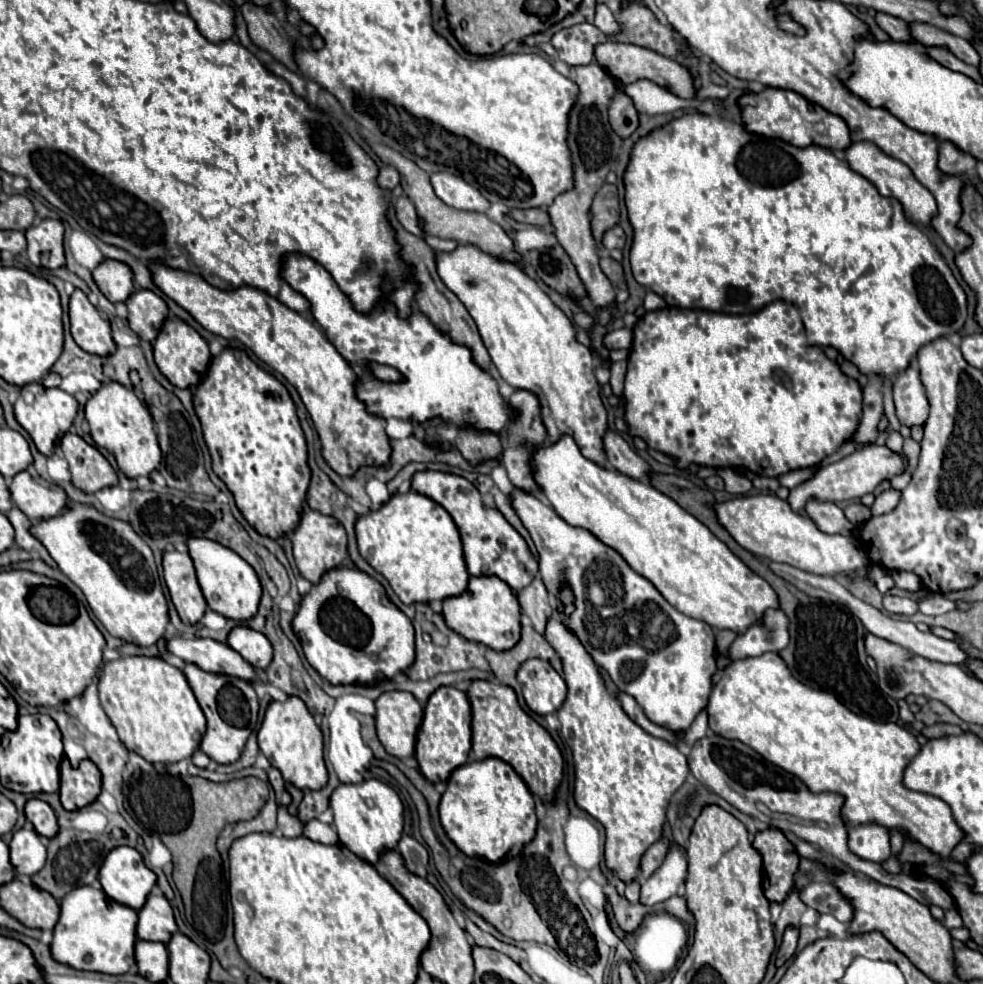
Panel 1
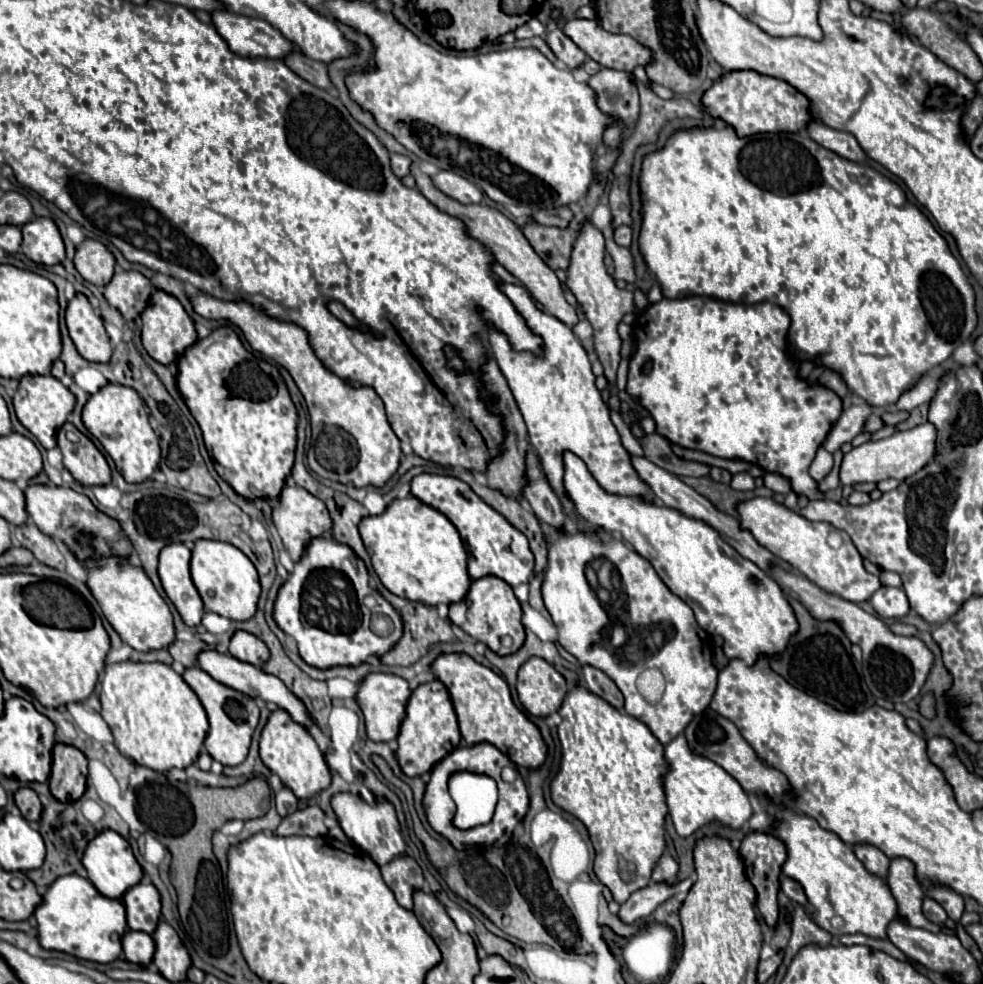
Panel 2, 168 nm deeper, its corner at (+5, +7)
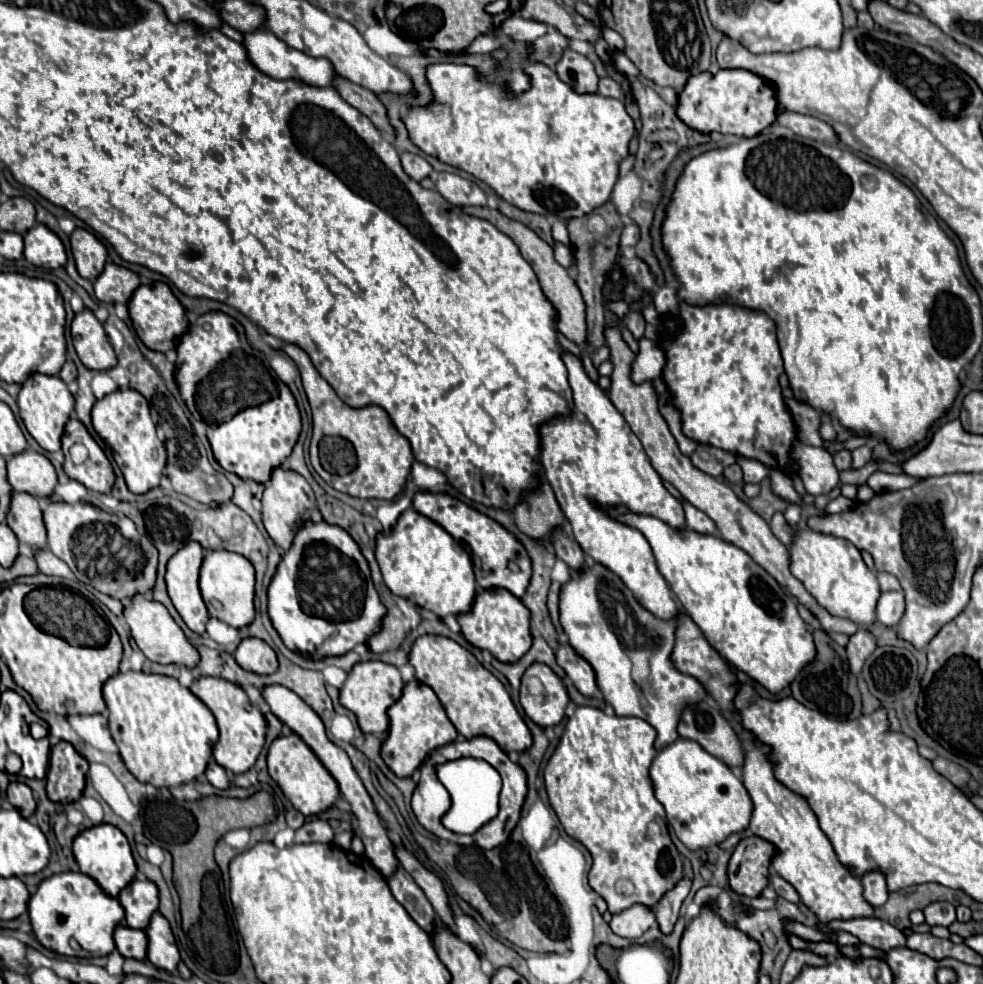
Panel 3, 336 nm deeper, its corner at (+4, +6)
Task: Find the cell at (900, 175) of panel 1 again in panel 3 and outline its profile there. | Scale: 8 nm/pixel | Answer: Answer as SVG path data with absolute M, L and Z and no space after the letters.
M777 108L777 120L775 124L789 128L791 132L795 132L797 136L805 136L811 140L821 140L821 142L829 142L835 144L837 142L837 134L833 132L833 128L813 116L805 116L805 114L797 114L797 112L787 112L785 108Z

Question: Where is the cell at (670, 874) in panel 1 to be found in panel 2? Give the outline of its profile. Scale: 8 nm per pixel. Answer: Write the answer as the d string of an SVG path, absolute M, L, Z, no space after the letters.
M692 879L678 881L678 883L674 883L674 887L666 887L666 883L648 883L646 887L642 887L642 891L634 891L634 895L630 895L630 899L626 903L622 903L622 907L618 911L618 917L624 923L642 921L660 903L664 903L668 897L672 897L676 893L688 891L690 885L692 885Z

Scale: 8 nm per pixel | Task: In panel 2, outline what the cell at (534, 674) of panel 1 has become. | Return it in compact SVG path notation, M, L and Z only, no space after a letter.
M530 657L518 671L518 697L522 707L534 717L546 717L560 709L568 693L564 677L544 659Z

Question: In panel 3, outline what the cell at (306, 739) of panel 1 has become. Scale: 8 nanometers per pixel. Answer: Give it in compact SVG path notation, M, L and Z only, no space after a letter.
M281 736L277 738L267 754L267 766L269 766L269 776L279 784L287 800L303 814L303 816L315 816L325 810L329 810L339 798L339 786L335 778L325 770L325 766L319 762L319 758L313 754L313 750L297 736Z

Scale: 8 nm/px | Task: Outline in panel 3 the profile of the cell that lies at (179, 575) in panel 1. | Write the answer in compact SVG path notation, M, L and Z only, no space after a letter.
M189 542L169 560L165 574L169 598L193 632L205 632L205 624L209 620L209 612L199 592L201 562L203 546L199 542Z

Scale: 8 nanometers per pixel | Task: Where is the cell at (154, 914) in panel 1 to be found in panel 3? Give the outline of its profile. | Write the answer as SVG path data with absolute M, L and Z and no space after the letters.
M133 880L119 892L119 902L125 910L125 924L129 928L139 928L145 930L153 912L159 906L159 896L157 896L157 886L149 880Z

